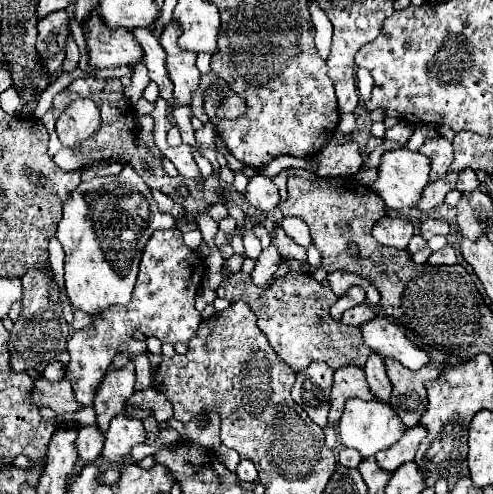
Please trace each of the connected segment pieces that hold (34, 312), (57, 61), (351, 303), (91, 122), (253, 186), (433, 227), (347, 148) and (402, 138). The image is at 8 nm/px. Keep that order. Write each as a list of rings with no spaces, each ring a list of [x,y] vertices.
[[[31,269],[21,277],[23,283],[23,309],[19,319],[13,323],[11,341],[9,341],[9,353],[11,353],[11,371],[43,371],[45,365],[57,359],[57,353],[65,349],[71,329],[69,323],[63,317],[63,307],[49,301],[49,273],[41,269]]]
[[[65,9],[49,13],[47,17],[43,17],[37,23],[37,27],[39,27],[37,53],[41,55],[49,73],[55,73],[63,63],[67,33],[71,33],[69,25],[71,25],[71,19]]]
[[[351,287],[351,289],[347,289],[347,293],[343,295],[343,297],[339,297],[337,299],[337,303],[331,307],[331,317],[333,319],[341,319],[341,315],[343,315],[343,311],[347,311],[347,309],[351,309],[351,307],[355,307],[355,305],[359,305],[359,303],[363,303],[365,301],[365,289],[363,287]]]
[[[77,99],[57,119],[57,135],[67,149],[81,145],[99,131],[101,113],[91,99]]]
[[[255,173],[255,177],[249,179],[249,185],[247,185],[247,191],[245,191],[245,197],[249,199],[249,203],[257,209],[261,209],[263,213],[269,213],[277,207],[279,203],[279,191],[277,191],[277,185],[273,183],[273,179],[261,175],[261,173]]]
[[[427,219],[421,225],[421,237],[429,239],[433,235],[449,235],[449,223],[445,219]]]
[[[329,141],[319,153],[319,177],[349,177],[363,165],[357,141]]]
[[[401,121],[395,127],[391,127],[391,129],[385,131],[385,139],[395,141],[395,143],[407,143],[409,137],[413,135],[413,129],[415,129],[415,125],[411,125],[407,121]]]

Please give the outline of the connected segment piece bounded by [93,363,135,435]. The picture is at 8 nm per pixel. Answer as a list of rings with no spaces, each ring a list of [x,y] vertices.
[[[127,363],[123,369],[109,369],[95,395],[95,413],[99,431],[105,435],[115,415],[125,413],[129,397],[135,393],[135,365]]]

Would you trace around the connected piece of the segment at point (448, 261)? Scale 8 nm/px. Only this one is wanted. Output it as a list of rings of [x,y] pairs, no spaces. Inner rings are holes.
[[[445,245],[443,249],[431,253],[429,259],[427,259],[427,263],[429,263],[429,265],[455,265],[455,263],[457,263],[455,247],[453,247],[453,245]]]

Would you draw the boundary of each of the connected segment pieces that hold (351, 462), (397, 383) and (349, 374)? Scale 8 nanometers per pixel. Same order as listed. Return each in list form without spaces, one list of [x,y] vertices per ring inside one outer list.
[[[341,449],[339,453],[337,453],[337,461],[339,461],[339,465],[343,465],[343,467],[357,467],[359,463],[361,463],[361,453],[357,451],[357,449]]]
[[[385,359],[387,375],[393,383],[391,393],[391,409],[401,417],[407,427],[415,427],[421,415],[427,409],[427,391],[425,381],[435,380],[440,372],[433,367],[423,367],[419,371],[411,371],[395,359]]]
[[[347,365],[347,367],[341,367],[335,371],[335,381],[333,381],[333,391],[331,391],[331,411],[328,415],[328,426],[324,429],[325,445],[329,449],[337,447],[335,419],[341,417],[345,401],[351,397],[375,399],[375,395],[371,393],[371,389],[365,381],[363,369],[355,367],[355,365]]]

